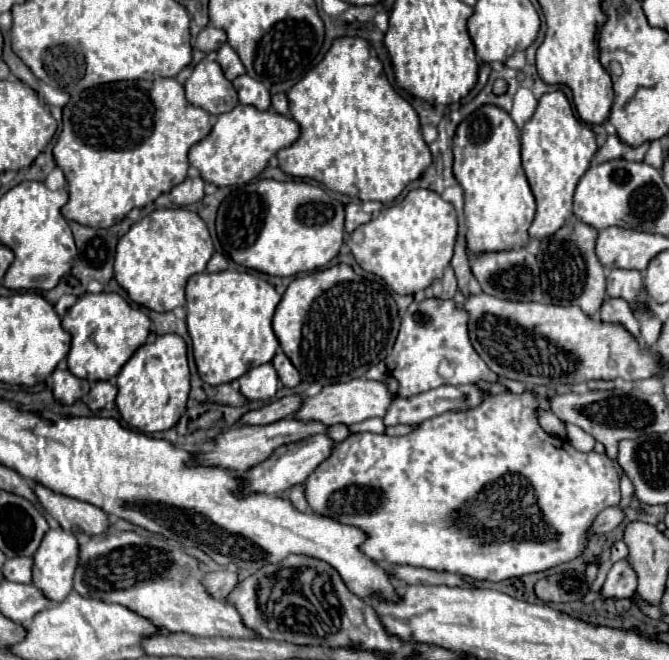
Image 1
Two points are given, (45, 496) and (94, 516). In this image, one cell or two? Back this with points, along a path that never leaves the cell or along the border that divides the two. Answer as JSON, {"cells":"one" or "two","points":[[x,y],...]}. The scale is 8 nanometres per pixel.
{"cells":"one","points":[[67,505]]}

